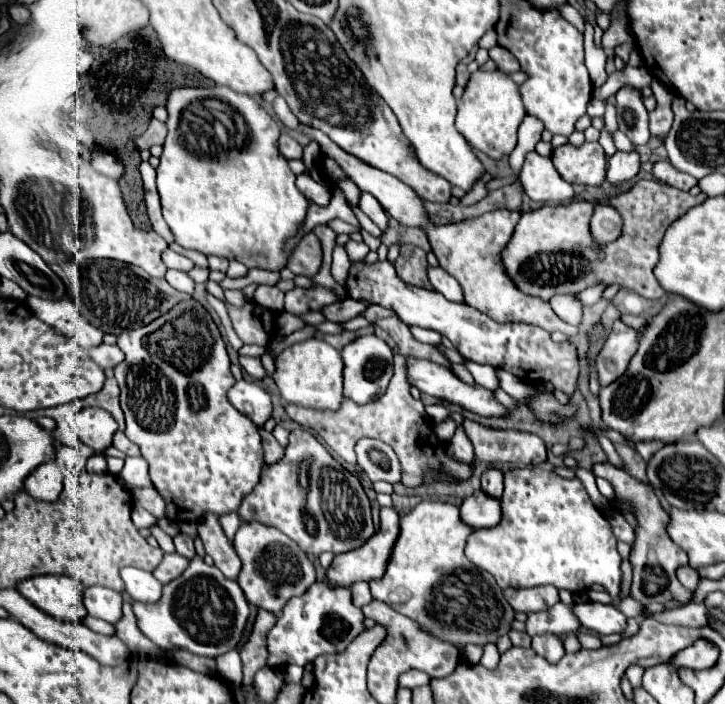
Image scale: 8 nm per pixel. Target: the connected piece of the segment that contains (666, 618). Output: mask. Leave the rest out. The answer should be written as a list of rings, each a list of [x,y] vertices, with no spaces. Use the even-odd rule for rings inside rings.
[[[685,604],[677,610],[665,610],[649,615],[665,624],[677,624],[677,626],[689,626],[689,628],[703,628],[707,624],[707,608],[705,604]]]

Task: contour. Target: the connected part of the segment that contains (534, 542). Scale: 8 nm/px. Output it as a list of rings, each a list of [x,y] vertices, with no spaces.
[[[513,468],[505,472],[505,492],[501,496],[501,522],[493,528],[475,530],[467,538],[467,558],[491,572],[501,588],[531,588],[541,584],[553,584],[555,588],[567,588],[571,592],[585,592],[593,584],[601,584],[619,602],[621,592],[621,556],[615,548],[615,536],[607,518],[595,508],[583,484],[573,478],[561,478],[555,472],[541,468]]]

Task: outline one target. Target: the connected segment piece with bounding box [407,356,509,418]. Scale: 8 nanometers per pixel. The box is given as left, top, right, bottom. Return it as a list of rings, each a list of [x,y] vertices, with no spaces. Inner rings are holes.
[[[409,356],[409,380],[413,386],[417,386],[421,392],[427,392],[435,398],[441,398],[449,404],[457,404],[481,418],[505,418],[507,416],[507,408],[495,398],[495,394],[491,390],[487,390],[485,386],[479,386],[479,384],[465,384],[459,376],[455,376],[449,368],[441,366],[441,364],[435,364],[431,360],[421,360],[421,358],[411,358]]]

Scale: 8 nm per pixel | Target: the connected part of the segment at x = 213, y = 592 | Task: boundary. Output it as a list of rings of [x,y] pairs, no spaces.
[[[195,556],[177,580],[163,586],[163,596],[159,602],[133,602],[133,612],[137,616],[139,630],[159,648],[183,648],[199,656],[215,658],[235,650],[241,642],[249,618],[249,604],[235,580],[225,578],[219,568],[207,566],[203,558]]]

